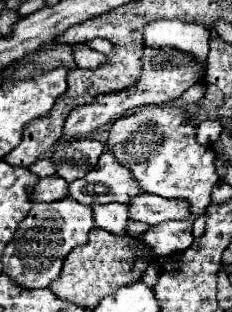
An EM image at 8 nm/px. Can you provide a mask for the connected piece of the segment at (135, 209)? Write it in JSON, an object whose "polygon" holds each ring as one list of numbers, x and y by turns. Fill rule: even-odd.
{"polygon":[[141,194,129,202,129,218,153,226,165,220,183,220,183,218,191,218,191,204,179,198]]}

